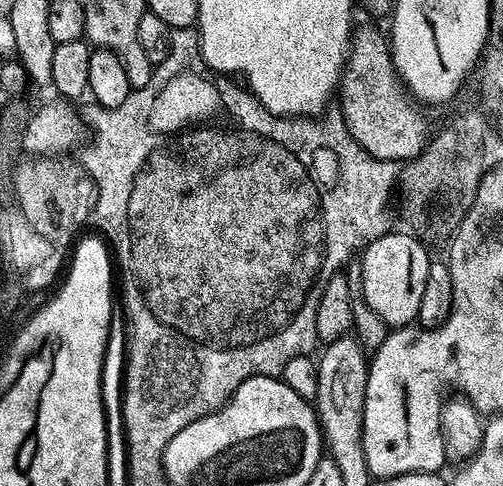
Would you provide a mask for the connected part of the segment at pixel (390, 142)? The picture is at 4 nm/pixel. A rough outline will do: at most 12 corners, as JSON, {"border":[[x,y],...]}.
{"border":[[353,30],[338,113],[379,159],[425,147],[385,32]]}

